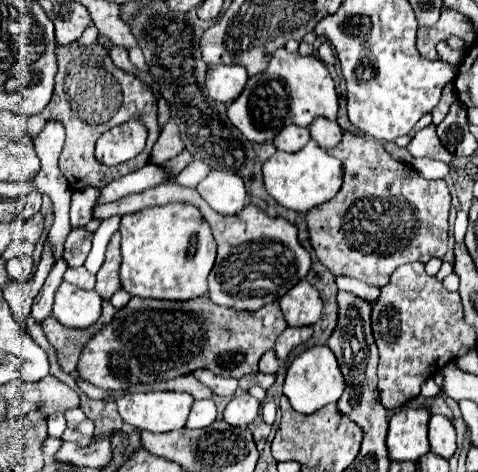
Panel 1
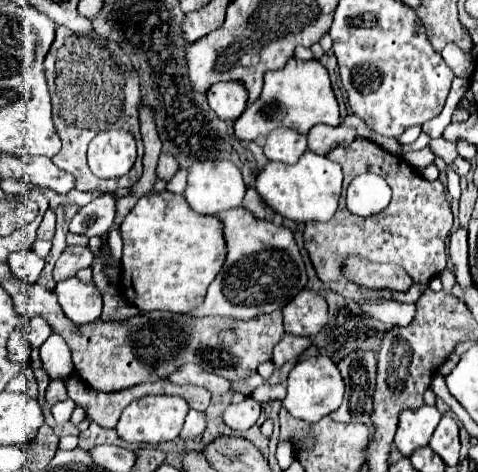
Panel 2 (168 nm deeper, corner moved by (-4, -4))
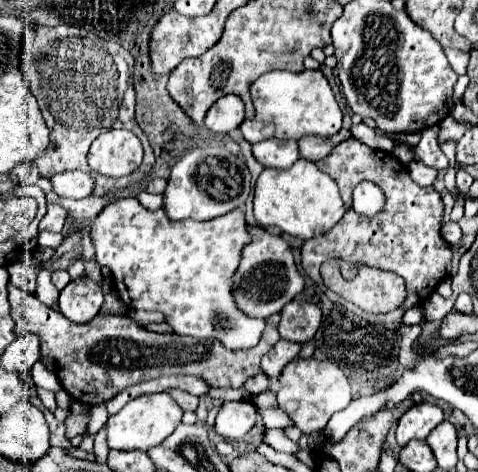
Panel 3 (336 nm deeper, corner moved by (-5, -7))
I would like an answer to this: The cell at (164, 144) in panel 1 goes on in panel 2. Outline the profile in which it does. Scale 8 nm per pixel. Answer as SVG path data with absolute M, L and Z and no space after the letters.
M165 154L159 156L159 164L157 164L157 178L159 180L165 180L165 182L171 180L177 170L179 170L179 164L177 164L175 158L165 156Z

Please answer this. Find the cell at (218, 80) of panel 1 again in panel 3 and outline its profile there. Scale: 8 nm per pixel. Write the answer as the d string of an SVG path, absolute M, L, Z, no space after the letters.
M224 95L212 105L212 109L208 109L204 125L216 135L226 135L234 131L242 121L244 101L238 95Z

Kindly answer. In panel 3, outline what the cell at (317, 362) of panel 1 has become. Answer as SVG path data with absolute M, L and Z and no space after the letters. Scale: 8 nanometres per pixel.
M298 359L290 361L284 371L278 377L278 405L290 415L294 425L302 431L302 435L310 435L312 431L322 431L330 417L338 411L342 411L350 397L350 385L342 369L330 361L318 361L318 359Z

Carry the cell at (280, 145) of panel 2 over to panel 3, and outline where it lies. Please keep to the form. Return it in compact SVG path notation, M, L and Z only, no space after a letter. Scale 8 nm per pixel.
M266 139L254 145L254 157L264 167L288 169L300 159L300 153L298 153L298 143L294 139L288 139L288 141Z

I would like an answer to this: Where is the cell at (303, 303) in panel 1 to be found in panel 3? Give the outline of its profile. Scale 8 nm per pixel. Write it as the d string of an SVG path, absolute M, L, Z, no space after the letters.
M294 299L282 309L282 321L278 325L280 337L286 341L296 343L308 343L316 335L320 323L322 323L322 311L312 301L300 301Z

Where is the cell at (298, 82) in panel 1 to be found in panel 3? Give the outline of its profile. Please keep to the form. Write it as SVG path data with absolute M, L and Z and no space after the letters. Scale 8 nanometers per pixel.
M268 71L252 83L250 93L256 107L256 117L240 123L240 131L248 143L258 143L272 137L296 141L306 135L332 137L342 127L342 111L322 71Z

